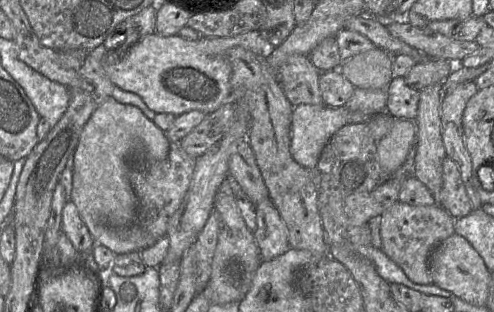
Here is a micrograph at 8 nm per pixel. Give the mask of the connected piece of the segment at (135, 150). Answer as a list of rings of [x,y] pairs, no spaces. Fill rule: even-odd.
[[[108,97],[91,115],[83,128],[73,157],[73,179],[70,200],[96,244],[109,248],[115,255],[140,252],[152,246],[158,239],[137,221],[138,201],[131,184],[131,171],[144,163],[164,161],[169,154],[170,141],[137,107],[121,104]]]

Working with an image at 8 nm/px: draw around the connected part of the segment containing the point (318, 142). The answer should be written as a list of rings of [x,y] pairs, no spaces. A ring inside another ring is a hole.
[[[309,104],[295,106],[291,116],[290,153],[299,165],[313,170],[324,146],[335,132],[348,124],[367,123],[371,117],[351,111],[345,105],[341,107]]]

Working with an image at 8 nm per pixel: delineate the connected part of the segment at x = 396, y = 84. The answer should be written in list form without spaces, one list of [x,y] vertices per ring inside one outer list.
[[[393,77],[386,90],[386,111],[394,118],[414,120],[417,116],[420,91],[408,86],[403,77]]]

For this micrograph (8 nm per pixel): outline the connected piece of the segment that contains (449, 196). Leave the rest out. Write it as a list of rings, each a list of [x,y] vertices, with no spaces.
[[[448,157],[443,160],[443,186],[438,203],[453,218],[468,215],[472,209],[471,200],[467,194],[456,162]]]

